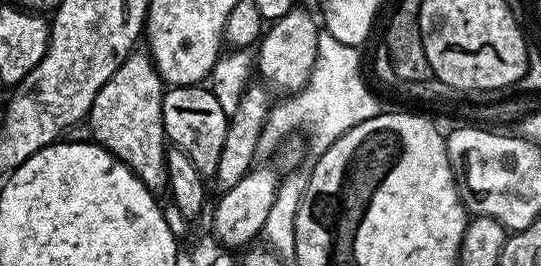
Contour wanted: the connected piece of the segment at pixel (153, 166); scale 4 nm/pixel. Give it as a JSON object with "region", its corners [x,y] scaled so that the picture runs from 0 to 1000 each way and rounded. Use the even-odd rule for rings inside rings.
{"region":[[[250,192],[240,199],[222,237],[211,271],[211,301],[192,312],[181,346],[183,372],[170,387],[163,429],[166,485],[172,526],[189,545],[214,598],[222,598],[246,650],[255,662],[279,718],[305,714],[311,695],[311,654],[307,643],[307,564],[309,534],[303,526],[299,492],[299,357],[303,346],[303,308],[299,286],[292,278],[292,259],[285,248],[275,195]],[[226,320],[226,380],[194,380],[194,365],[203,365],[211,350],[211,331]]]}

